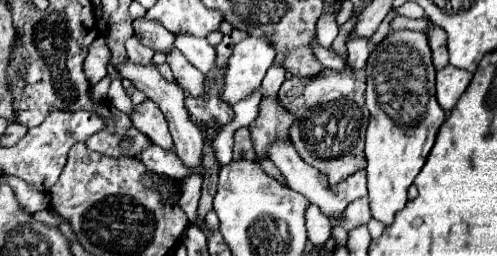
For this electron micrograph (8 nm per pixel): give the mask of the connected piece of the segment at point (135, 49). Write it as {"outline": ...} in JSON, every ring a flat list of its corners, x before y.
{"outline":[[132,36,126,42,126,50,128,50,128,60,132,60,134,64,150,64,150,66,154,66,154,62,152,62,154,52,150,48,142,46,136,36]]}

